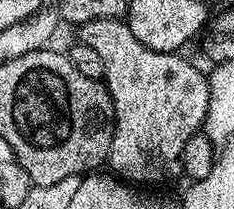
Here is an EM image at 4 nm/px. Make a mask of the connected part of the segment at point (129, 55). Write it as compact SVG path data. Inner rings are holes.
M121 18L85 22L79 28L79 40L95 48L103 59L103 81L113 101L113 139L107 159L108 169L122 182L141 188L149 188L145 186L152 182L165 182L177 173L180 175L183 170L183 148L187 148L187 140L191 140L191 136L204 127L209 111L209 79L206 71L192 66L187 59L181 58L185 56L180 53L164 54L139 44L139 40L131 36L131 28Z

